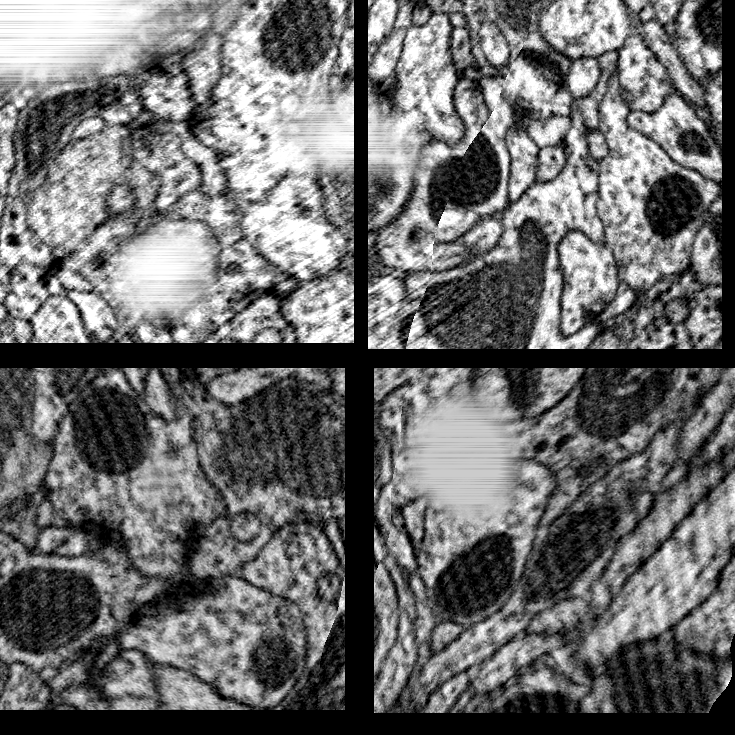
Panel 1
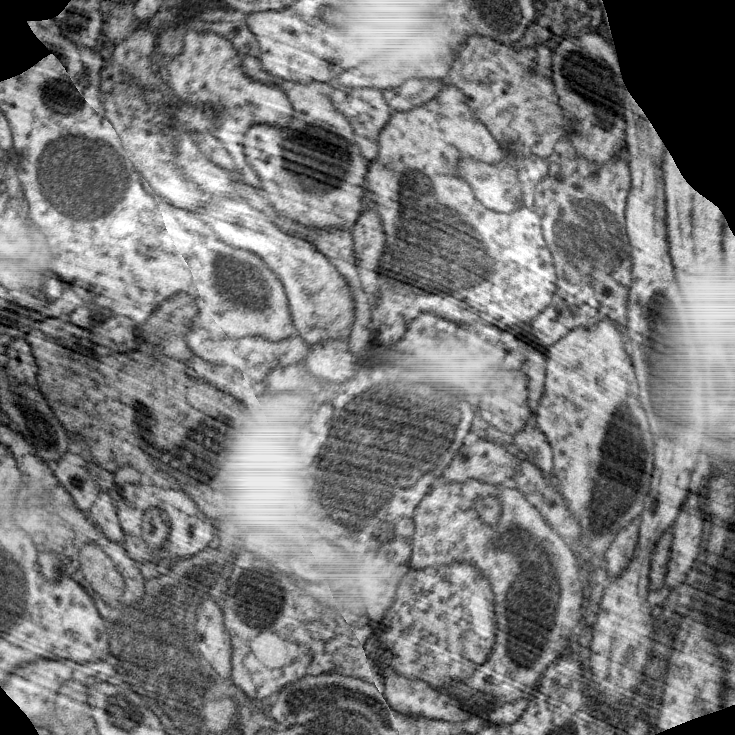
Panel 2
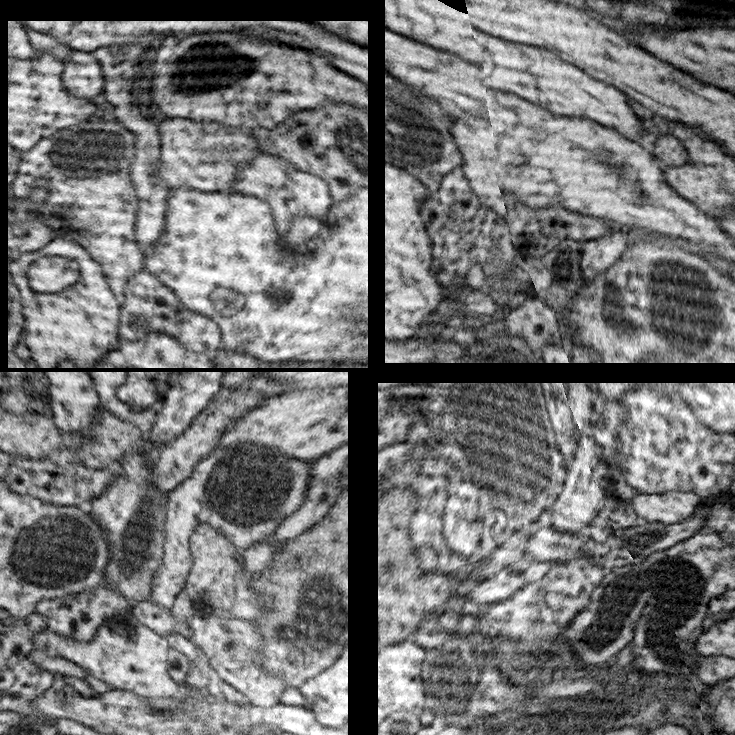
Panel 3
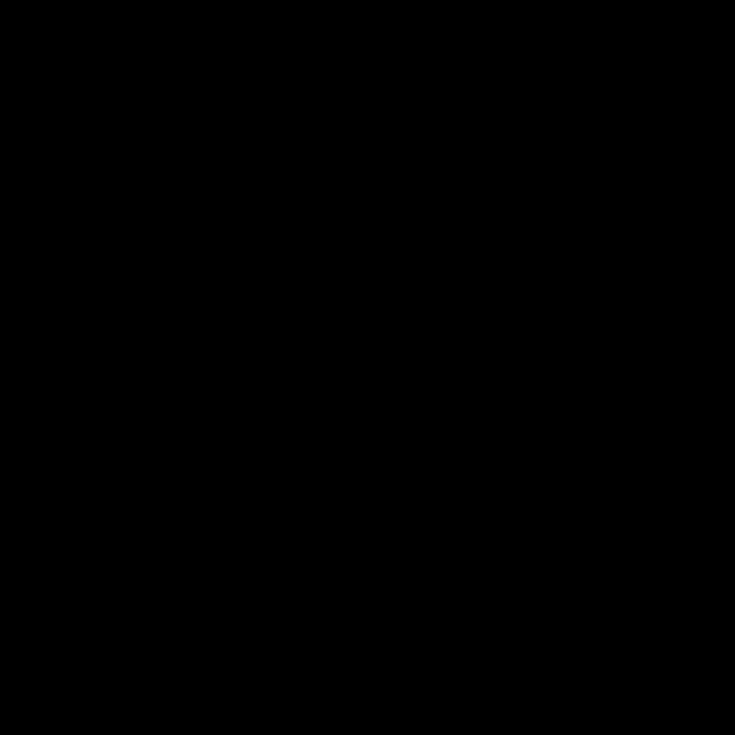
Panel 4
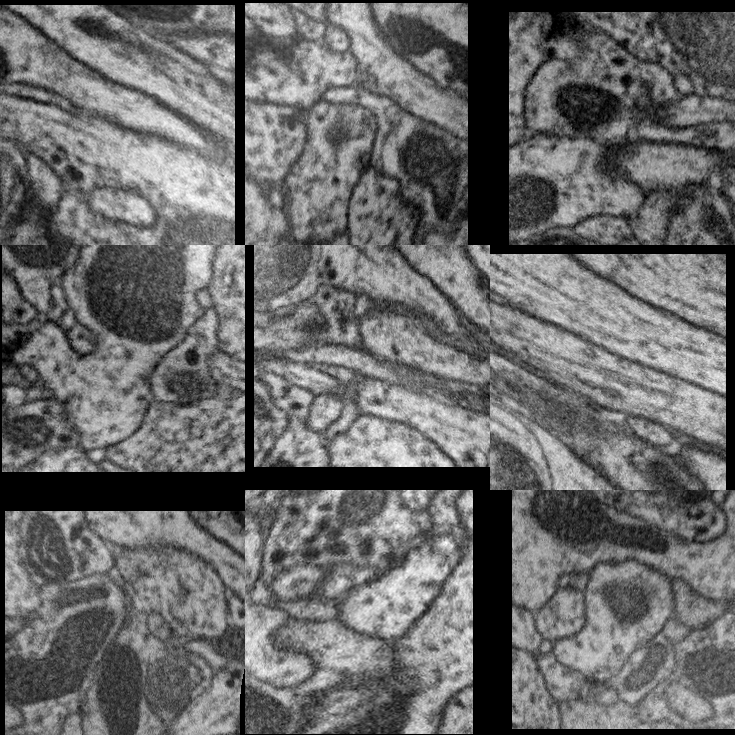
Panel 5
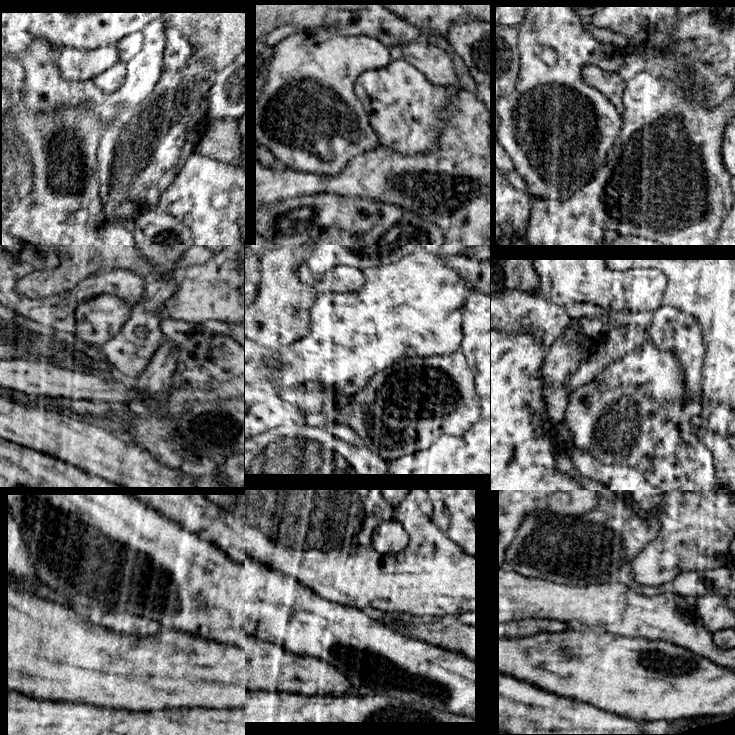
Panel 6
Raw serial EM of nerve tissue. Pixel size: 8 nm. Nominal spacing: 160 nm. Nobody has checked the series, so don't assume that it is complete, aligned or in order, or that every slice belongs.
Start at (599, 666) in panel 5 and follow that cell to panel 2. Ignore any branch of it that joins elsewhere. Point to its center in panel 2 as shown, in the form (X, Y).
(191, 531)

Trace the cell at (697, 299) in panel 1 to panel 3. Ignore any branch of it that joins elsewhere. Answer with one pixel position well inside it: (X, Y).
(347, 148)

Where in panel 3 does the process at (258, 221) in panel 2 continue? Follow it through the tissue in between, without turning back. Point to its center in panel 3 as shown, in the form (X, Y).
(315, 423)

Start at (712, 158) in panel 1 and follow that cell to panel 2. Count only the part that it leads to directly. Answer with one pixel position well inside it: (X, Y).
(490, 3)

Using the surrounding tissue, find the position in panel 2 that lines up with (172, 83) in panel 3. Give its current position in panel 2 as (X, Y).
(574, 55)

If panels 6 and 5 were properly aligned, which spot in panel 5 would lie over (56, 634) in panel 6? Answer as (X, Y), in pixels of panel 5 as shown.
(717, 442)

